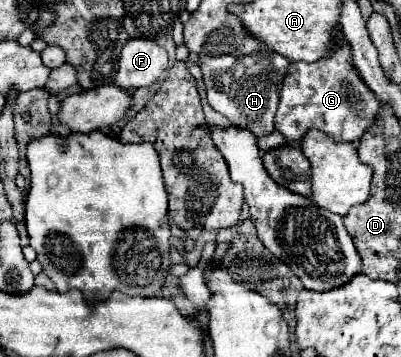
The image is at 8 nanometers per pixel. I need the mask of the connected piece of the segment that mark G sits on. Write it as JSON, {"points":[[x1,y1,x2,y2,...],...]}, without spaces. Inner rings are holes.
{"points":[[345,39,339,41,339,49,315,63,291,63,283,81,281,101,275,115,275,129,285,135,289,143,299,143,309,129,329,133,335,141,357,143,359,137,371,127,379,113,379,101,369,87,361,81,351,67,351,49]]}

